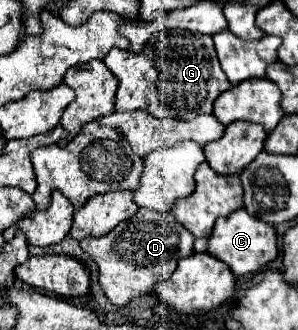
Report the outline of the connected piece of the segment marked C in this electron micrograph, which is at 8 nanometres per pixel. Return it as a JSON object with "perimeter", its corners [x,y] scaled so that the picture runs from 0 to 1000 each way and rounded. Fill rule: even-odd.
{"perimeter":[[[802,633],[775,645],[775,658],[742,658],[721,676],[721,694],[695,736],[695,767],[721,773],[735,791],[748,791],[782,833],[829,833],[849,821],[869,821],[876,809],[903,803],[930,779],[930,706],[923,688],[883,682],[862,658],[842,658],[822,633]]]}

